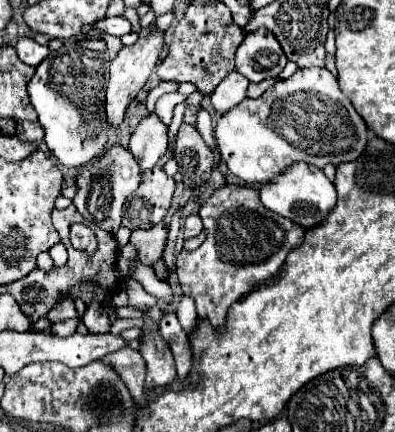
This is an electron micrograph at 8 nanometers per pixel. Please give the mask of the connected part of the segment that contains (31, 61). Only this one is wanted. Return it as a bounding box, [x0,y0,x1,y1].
[16,38,50,66]

